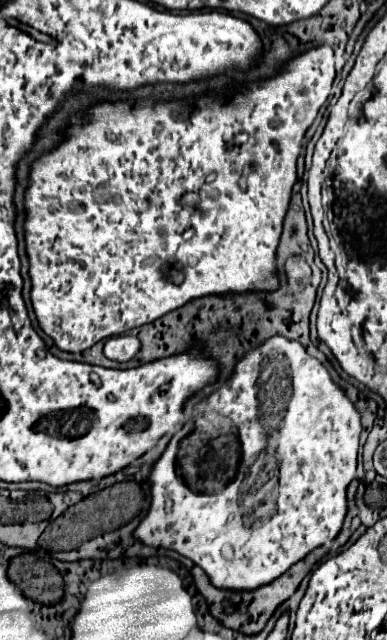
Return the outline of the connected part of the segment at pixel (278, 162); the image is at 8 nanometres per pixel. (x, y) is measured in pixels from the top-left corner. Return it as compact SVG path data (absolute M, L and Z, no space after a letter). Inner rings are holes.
M318 46L304 56L298 56L288 64L284 74L260 82L250 84L240 94L236 94L228 104L222 100L200 100L196 110L190 112L184 104L178 102L136 102L136 104L98 104L94 106L86 120L74 118L72 128L68 130L68 138L50 154L42 156L34 162L30 184L26 190L26 246L30 258L30 278L32 278L32 306L40 328L54 340L60 350L66 352L82 352L94 346L98 340L104 340L114 334L122 334L136 326L148 324L164 316L166 312L180 308L192 298L200 298L206 294L228 294L228 292L246 292L246 290L274 290L278 288L276 276L276 246L282 232L282 220L288 210L290 192L296 182L296 158L300 154L300 142L304 132L316 118L320 106L326 102L330 94L330 86L334 82L334 52L328 46ZM236 134L248 134L244 144L236 144ZM192 228L194 236L182 236L184 230Z

